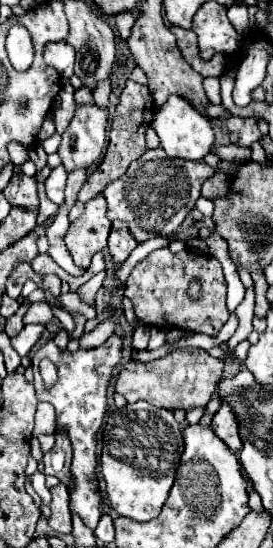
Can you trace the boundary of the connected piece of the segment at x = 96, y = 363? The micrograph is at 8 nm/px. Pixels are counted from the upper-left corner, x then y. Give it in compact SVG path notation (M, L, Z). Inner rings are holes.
M110 335L100 347L94 349L78 349L76 353L68 349L60 349L52 339L46 341L34 355L32 355L32 369L34 369L34 387L38 401L48 401L54 405L58 415L58 431L64 431L74 447L72 459L72 481L74 485L68 487L70 491L70 511L78 515L86 527L94 529L102 509L100 509L100 493L98 493L98 477L96 477L96 431L102 427L106 407L108 407L108 385L114 377L114 371L120 367L122 361L122 337ZM42 359L50 359L58 369L58 383L52 389L46 389L38 363Z

